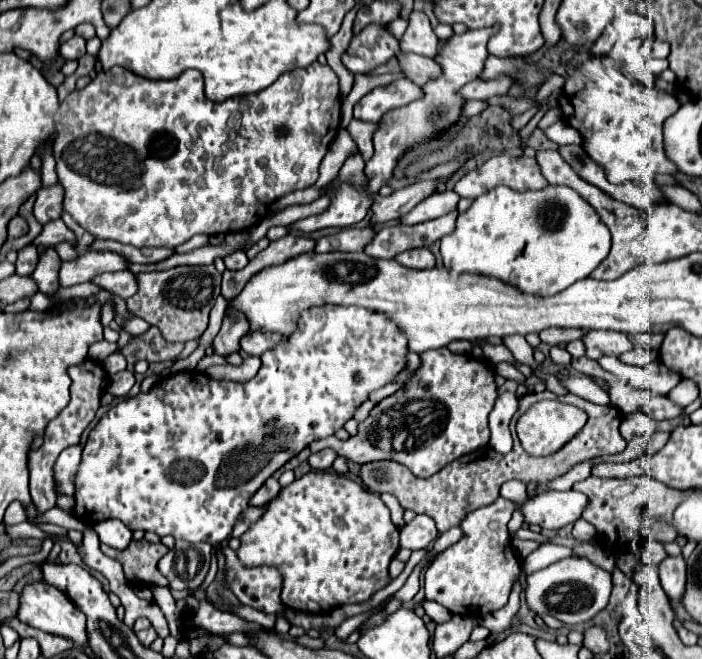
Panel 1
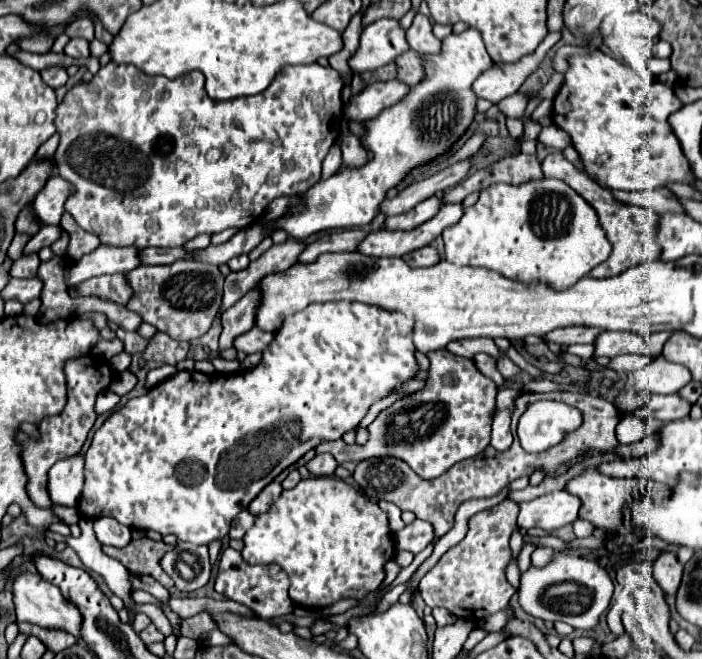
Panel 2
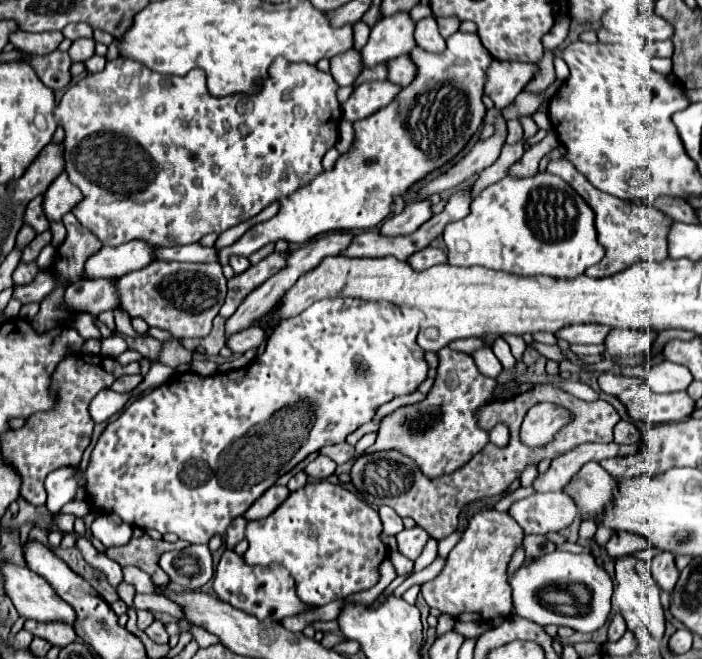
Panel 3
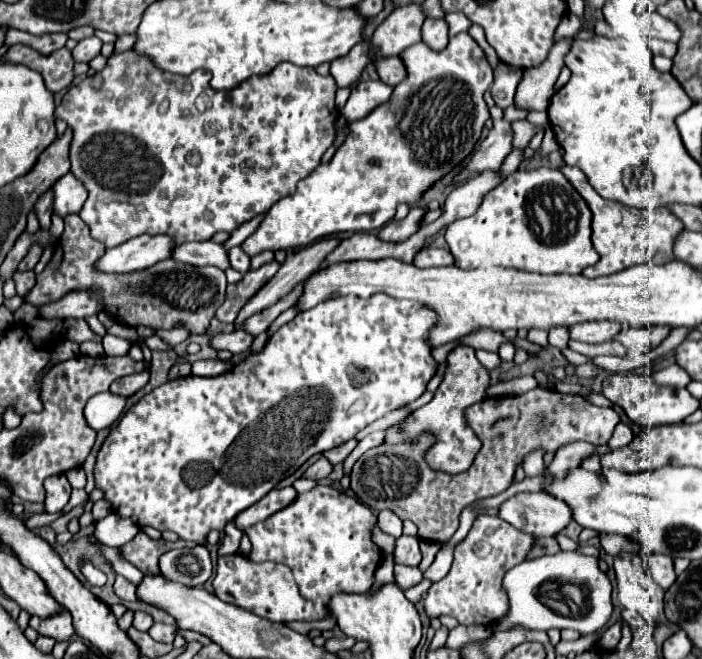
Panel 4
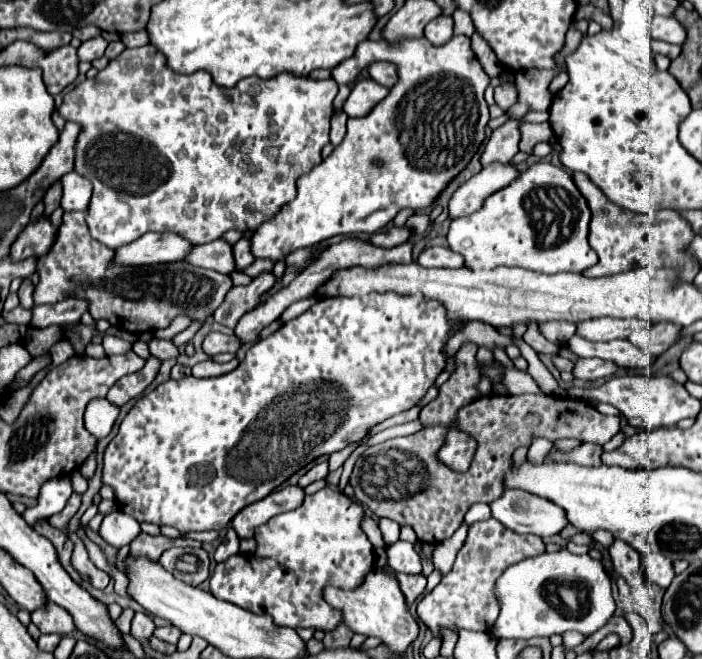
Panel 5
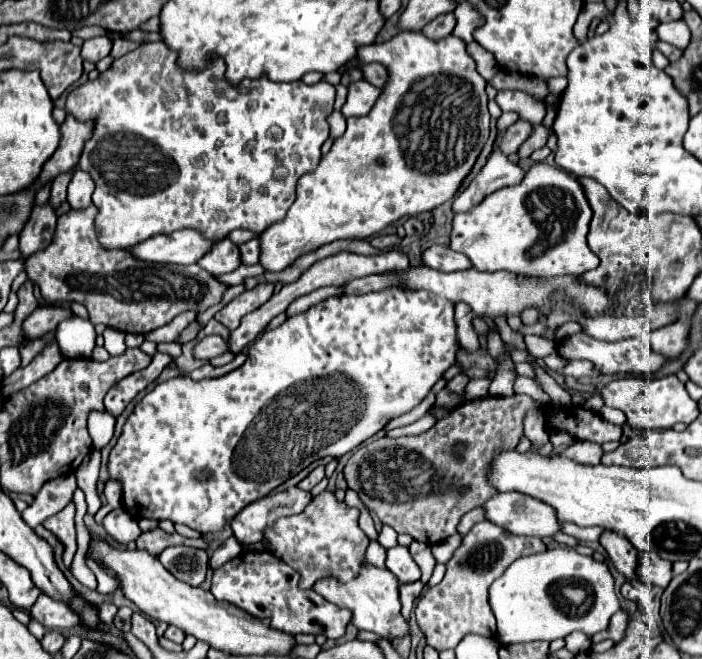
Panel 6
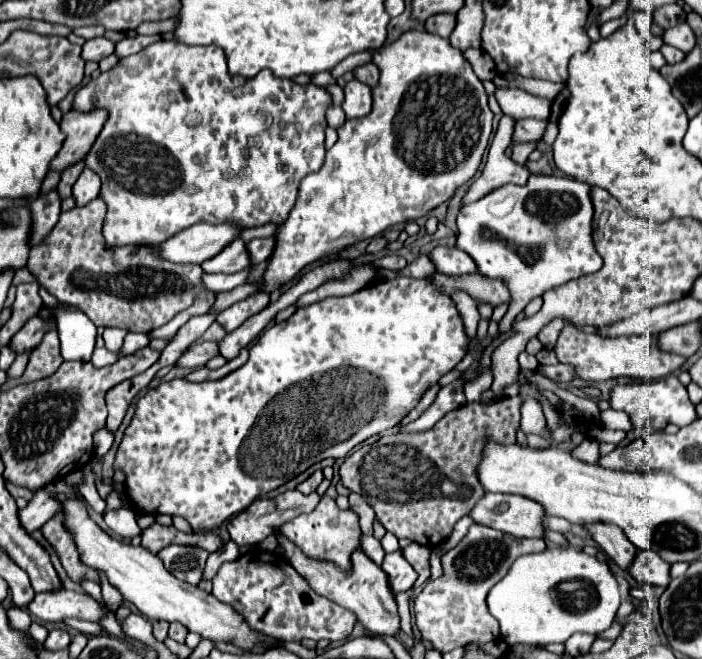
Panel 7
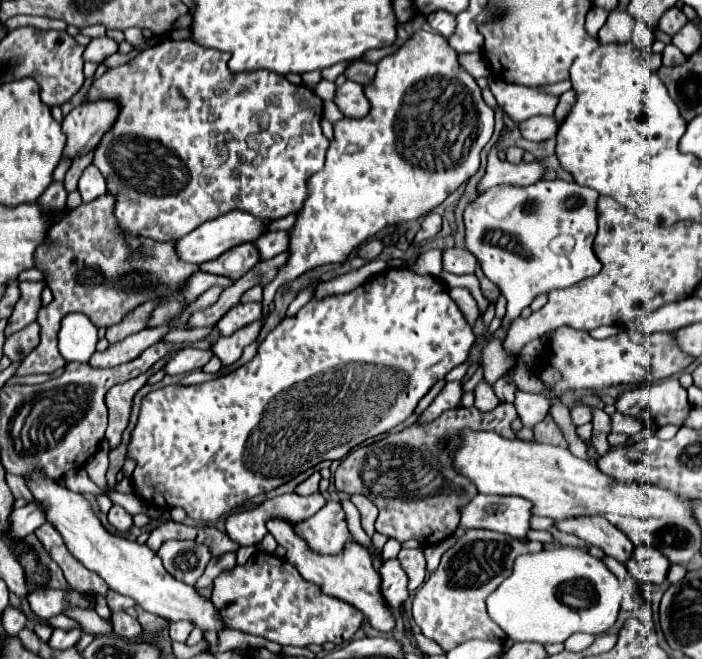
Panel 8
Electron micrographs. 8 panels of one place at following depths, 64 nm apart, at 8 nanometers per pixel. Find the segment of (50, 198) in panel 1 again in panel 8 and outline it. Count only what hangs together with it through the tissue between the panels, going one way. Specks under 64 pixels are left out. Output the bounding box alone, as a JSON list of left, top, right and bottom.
[78,164,106,202]

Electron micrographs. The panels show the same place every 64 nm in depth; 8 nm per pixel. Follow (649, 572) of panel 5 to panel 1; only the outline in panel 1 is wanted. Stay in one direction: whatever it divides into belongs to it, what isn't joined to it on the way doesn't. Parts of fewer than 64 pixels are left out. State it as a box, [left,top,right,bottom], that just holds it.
[658,556,686,600]

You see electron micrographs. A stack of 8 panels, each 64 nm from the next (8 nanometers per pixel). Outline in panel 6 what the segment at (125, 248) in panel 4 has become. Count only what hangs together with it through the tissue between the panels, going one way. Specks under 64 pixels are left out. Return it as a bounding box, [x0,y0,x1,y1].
[132,230,216,264]

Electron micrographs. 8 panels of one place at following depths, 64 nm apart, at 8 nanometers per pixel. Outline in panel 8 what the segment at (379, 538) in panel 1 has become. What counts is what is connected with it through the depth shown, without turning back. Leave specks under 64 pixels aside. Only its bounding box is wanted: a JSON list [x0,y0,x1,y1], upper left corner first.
[296,502,352,554]

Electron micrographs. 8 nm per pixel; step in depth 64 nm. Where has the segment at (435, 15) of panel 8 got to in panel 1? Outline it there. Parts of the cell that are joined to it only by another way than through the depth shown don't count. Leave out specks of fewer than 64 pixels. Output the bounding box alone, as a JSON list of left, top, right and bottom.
[400,12,438,58]

